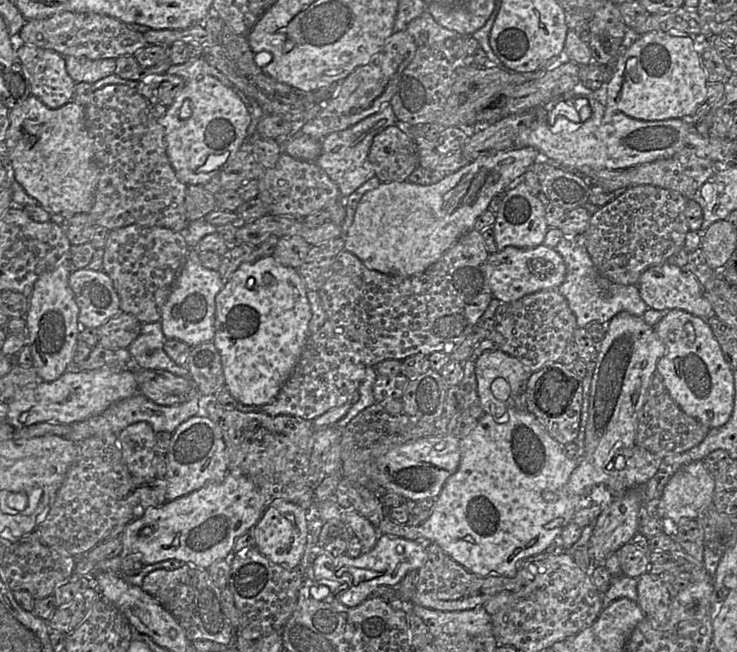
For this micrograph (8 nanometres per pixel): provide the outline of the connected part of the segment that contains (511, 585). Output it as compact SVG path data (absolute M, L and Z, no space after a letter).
M429 543L426 546L426 561L418 570L418 581L411 605L419 605L439 611L459 611L473 609L484 605L497 593L507 590L517 592L527 586L536 576L533 564L535 560L542 560L550 552L545 551L535 556L524 558L518 562L518 569L513 577L489 575L481 577L471 573L461 564L449 557L437 544Z

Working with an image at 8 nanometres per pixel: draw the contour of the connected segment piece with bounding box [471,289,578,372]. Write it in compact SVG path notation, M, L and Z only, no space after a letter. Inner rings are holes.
M546 289L528 294L509 303L501 303L494 314L495 327L490 336L480 341L471 357L474 362L487 350L501 350L517 358L530 372L546 363L560 361L573 332L578 327L576 316L558 289Z

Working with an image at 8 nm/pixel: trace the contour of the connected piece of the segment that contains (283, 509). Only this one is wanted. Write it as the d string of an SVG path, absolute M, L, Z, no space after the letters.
M275 499L253 527L254 546L271 562L295 569L303 557L308 535L309 513L292 502Z

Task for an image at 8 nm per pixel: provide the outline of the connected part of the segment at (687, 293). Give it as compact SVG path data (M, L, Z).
M666 262L647 268L641 274L637 287L642 300L649 308L661 311L681 309L705 320L714 316L713 308L704 296L698 279L691 272L675 264Z

